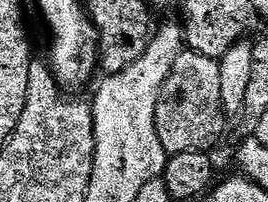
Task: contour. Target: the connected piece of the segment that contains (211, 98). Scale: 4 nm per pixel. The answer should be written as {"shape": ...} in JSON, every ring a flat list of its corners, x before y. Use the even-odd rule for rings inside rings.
{"shape":[[182,50,171,65,171,73,161,90,155,109,155,129,166,156,192,151,208,152,209,146,221,135,227,116,223,105,223,92,219,90,218,60,198,51]]}

